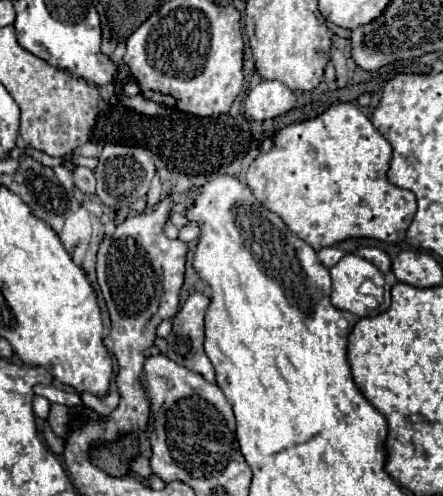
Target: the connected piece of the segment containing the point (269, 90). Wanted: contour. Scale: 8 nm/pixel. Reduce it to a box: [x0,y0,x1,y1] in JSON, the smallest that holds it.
[244,80,296,122]

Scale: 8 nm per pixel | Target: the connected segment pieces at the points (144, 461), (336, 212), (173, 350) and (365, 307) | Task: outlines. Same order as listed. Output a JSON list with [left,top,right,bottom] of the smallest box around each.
[[130,456,152,478],[246,102,416,252],[166,292,214,382],[330,254,390,318]]

